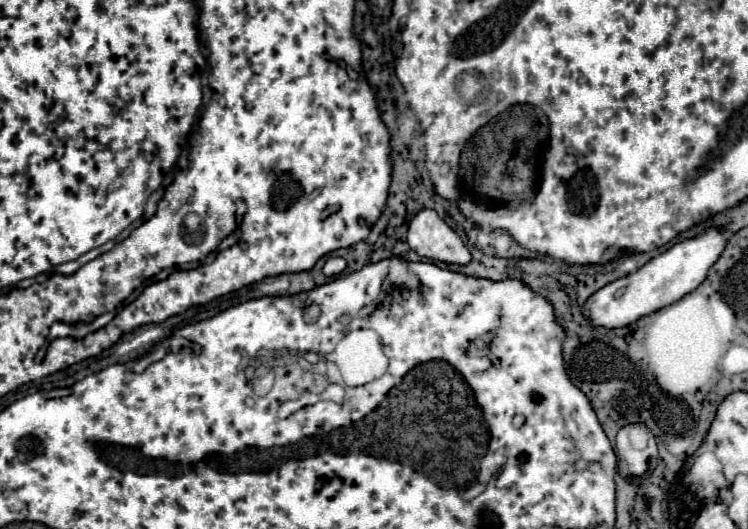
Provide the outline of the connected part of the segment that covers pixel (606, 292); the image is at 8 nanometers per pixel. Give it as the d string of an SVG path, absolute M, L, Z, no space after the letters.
M713 227L713 229L707 229L701 237L675 243L665 253L653 257L639 271L629 273L627 277L617 279L609 285L601 287L599 291L595 291L585 301L583 315L587 317L587 321L593 327L617 329L617 327L627 327L627 325L635 323L637 319L651 315L651 313L679 301L681 297L685 297L687 293L691 293L705 281L707 271L719 259L719 253L723 251L723 245L727 243L727 239L729 239L727 233L719 233L719 229Z

